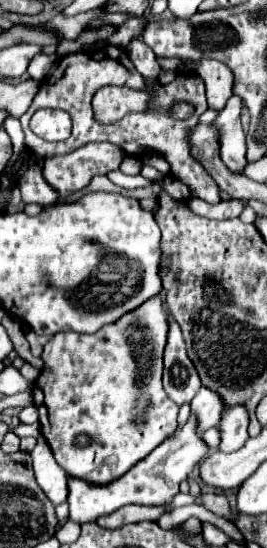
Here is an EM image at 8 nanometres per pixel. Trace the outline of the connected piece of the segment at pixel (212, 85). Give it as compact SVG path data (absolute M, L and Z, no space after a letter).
M159 58L159 64L163 68L171 68L171 70L183 68L187 72L197 72L205 82L209 108L223 110L225 102L233 96L235 74L231 72L229 66L223 66L223 62L215 62L215 60L183 62L183 60L175 60L175 58Z

